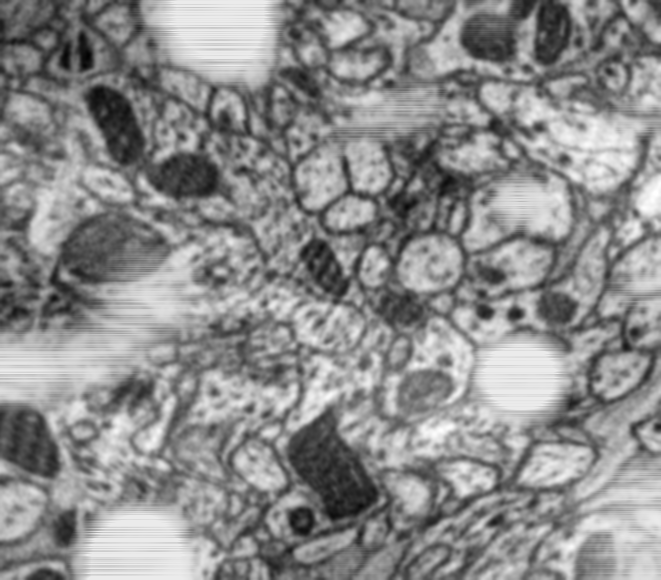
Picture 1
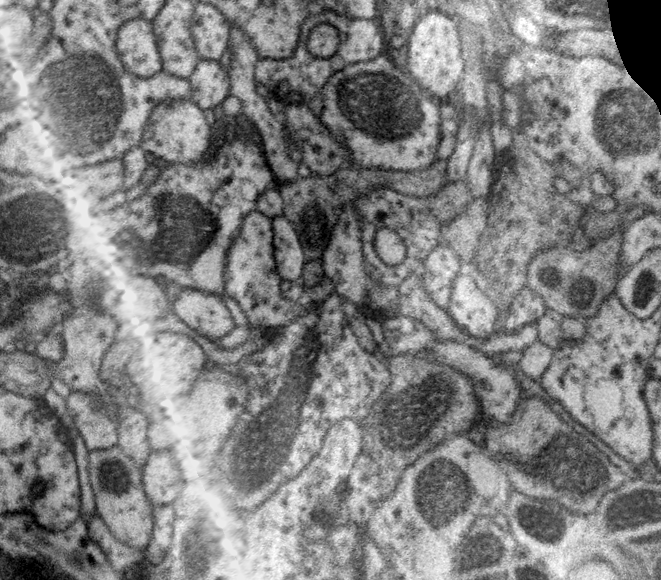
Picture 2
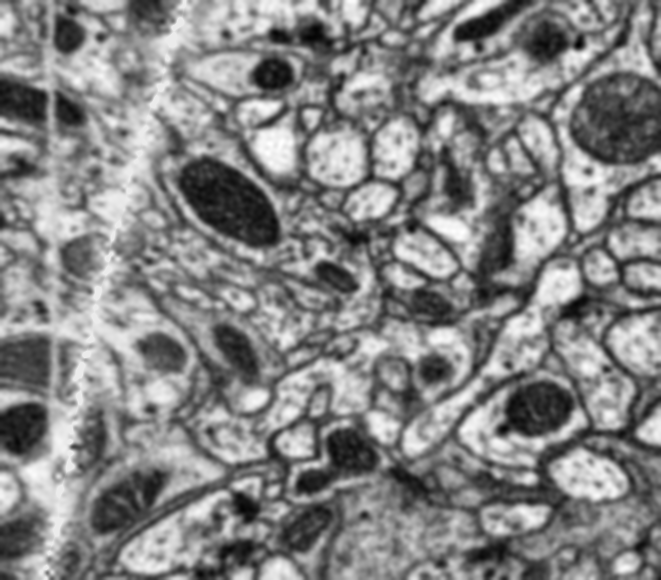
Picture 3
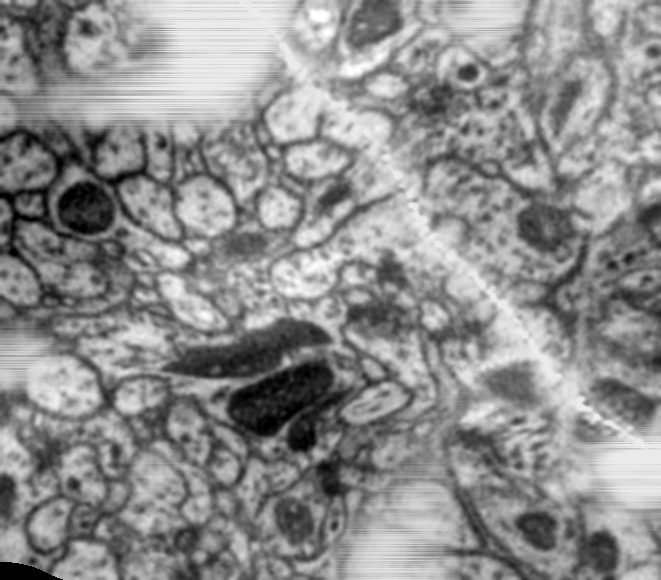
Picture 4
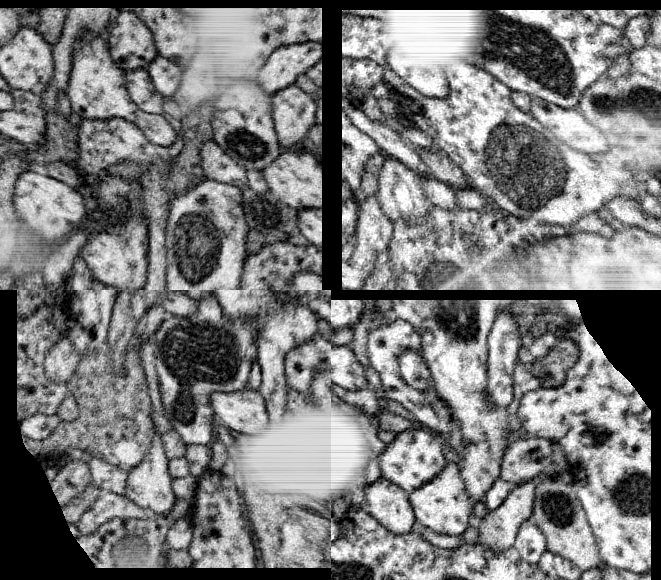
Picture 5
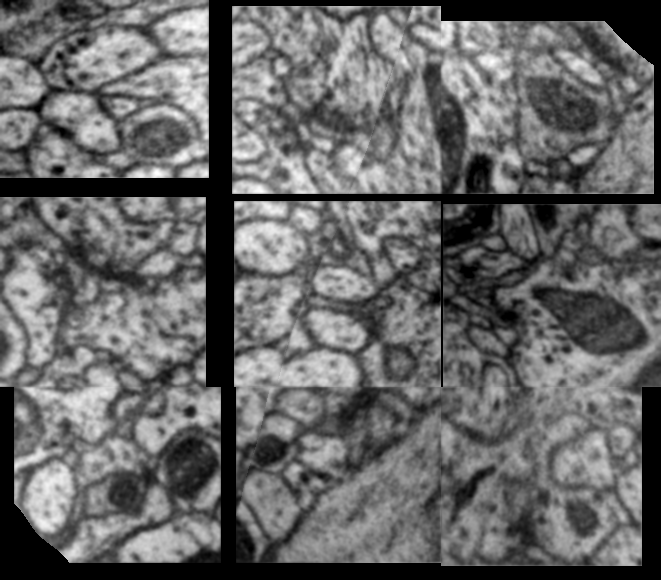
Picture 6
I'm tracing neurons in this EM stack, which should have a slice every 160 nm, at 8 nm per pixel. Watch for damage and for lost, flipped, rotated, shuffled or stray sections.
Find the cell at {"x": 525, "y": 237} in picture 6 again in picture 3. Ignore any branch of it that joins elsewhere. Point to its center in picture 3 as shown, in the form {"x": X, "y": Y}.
{"x": 299, "y": 441}

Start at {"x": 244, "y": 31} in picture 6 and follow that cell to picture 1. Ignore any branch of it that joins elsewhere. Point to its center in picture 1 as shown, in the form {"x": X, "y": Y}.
{"x": 620, "y": 373}

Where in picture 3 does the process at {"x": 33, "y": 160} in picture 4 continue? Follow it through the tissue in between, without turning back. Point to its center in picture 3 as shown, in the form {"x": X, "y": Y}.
{"x": 631, "y": 241}

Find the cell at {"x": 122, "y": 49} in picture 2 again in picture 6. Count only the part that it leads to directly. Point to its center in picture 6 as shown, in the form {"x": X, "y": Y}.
{"x": 10, "y": 129}

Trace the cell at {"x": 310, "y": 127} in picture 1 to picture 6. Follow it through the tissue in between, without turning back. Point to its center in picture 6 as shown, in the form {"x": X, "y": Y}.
{"x": 300, "y": 401}

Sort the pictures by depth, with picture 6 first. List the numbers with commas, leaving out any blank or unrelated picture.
6, 4, 1, 5, 3, 2

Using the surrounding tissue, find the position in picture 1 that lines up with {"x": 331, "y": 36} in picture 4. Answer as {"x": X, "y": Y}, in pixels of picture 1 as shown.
{"x": 334, "y": 89}

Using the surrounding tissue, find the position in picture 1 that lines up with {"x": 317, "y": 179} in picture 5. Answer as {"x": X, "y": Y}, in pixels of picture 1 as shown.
{"x": 417, "y": 239}

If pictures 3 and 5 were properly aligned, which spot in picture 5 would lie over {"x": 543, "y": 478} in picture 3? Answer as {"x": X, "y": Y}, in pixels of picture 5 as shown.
{"x": 73, "y": 239}

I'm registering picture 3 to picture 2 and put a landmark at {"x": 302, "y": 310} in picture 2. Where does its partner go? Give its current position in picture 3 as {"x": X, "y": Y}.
{"x": 358, "y": 280}

